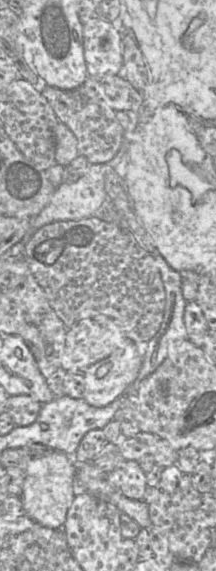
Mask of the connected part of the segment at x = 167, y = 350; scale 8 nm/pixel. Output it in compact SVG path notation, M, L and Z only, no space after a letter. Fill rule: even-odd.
M160 254L154 256L159 269L163 286L165 289L165 309L161 326L156 335L147 344L142 346L142 365L137 379L126 390L124 394L136 394L140 382L154 373L160 365L180 347L185 341L188 341L187 330L184 322L184 313L187 301L182 294L182 278L180 272L174 270L163 259Z

